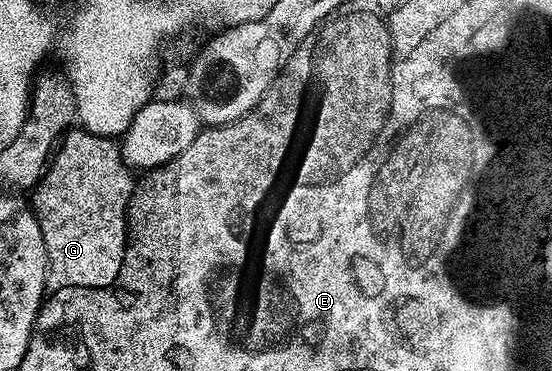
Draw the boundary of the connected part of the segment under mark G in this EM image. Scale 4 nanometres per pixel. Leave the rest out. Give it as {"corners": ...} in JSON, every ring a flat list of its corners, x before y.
{"corners":[[83,128,69,129,59,139,44,174,30,194,30,205,36,214,38,228,42,228,42,240,46,244,46,282,52,290,64,290,68,286,81,286,91,290,111,286,124,259,126,209,133,189,133,171,121,160,120,147,113,139,91,134]]}

